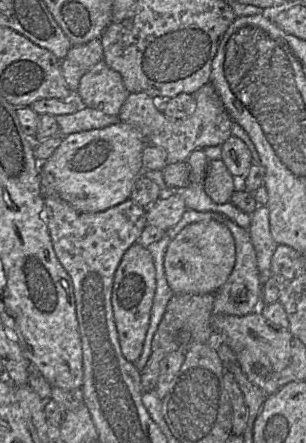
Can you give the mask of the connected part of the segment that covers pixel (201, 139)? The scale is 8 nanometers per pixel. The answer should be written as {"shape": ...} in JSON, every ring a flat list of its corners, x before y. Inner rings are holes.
{"shape":[[211,82,204,84,195,93,194,112,181,119,166,116,158,104,158,99,147,93,130,93,119,111,121,121,138,127,147,143,162,147,167,153,167,164,185,162,196,149,222,145,232,134,232,119]]}

